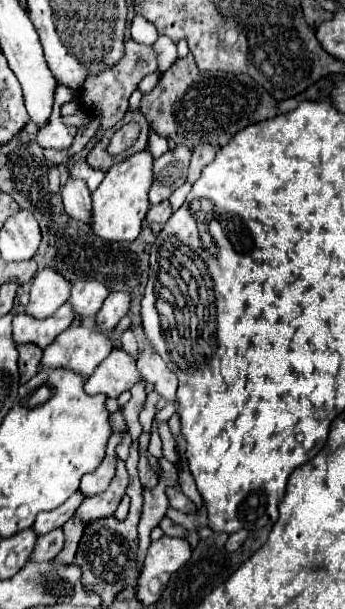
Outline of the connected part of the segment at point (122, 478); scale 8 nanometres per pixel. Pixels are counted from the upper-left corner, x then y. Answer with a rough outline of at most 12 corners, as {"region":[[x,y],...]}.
{"region":[[124,461],[108,489],[82,501],[74,517],[84,523],[114,515],[126,487]]}

